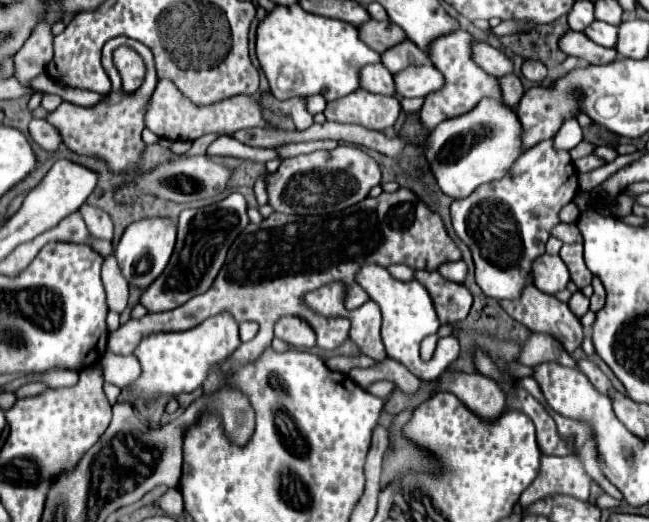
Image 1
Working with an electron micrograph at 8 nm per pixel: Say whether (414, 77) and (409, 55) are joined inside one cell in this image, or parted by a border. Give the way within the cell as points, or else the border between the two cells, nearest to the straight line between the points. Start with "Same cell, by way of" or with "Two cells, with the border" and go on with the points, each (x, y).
Two cells, with the border (394, 77), (396, 75), (399, 75), (399, 72), (406, 71), (407, 68), (421, 67), (423, 64), (426, 64), (428, 61), (430, 61)

